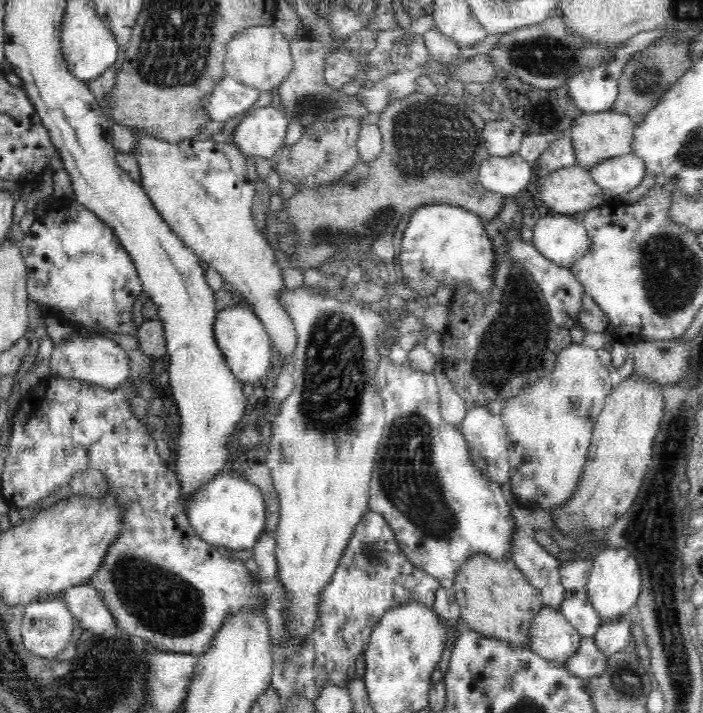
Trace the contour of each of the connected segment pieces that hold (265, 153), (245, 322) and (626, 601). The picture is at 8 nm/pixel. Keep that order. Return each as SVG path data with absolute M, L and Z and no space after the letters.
M268 105L252 110L239 122L229 141L236 145L244 155L252 159L264 157L269 159L284 144L288 117L280 108Z
M239 301L236 305L218 311L214 333L214 339L224 355L226 364L230 367L230 371L243 383L253 383L271 368L272 354L270 352L273 347L271 340L252 307L244 301Z
M608 547L594 553L592 570L586 586L587 597L600 615L600 625L633 611L641 591L638 561L625 548Z

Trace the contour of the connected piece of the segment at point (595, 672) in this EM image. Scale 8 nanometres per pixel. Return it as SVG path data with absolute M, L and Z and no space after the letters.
M583 637L578 652L564 664L566 671L582 679L602 675L607 670L608 655L596 645L594 637Z

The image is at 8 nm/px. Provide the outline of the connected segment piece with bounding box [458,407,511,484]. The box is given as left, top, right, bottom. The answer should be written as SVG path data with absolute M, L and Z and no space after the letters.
M474 407L458 427L470 448L476 449L486 459L489 477L500 484L509 482L511 467L501 415L492 414L487 407Z

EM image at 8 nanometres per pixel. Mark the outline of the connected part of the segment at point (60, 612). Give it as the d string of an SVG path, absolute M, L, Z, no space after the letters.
M61 597L28 603L21 626L24 647L35 655L54 658L71 643L74 621Z

